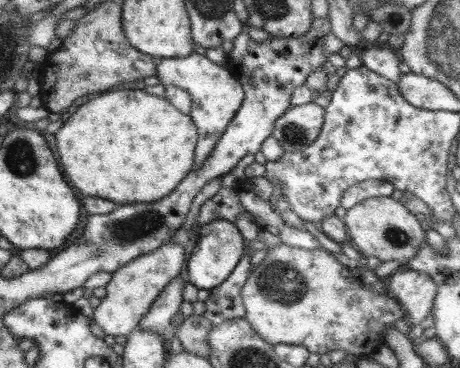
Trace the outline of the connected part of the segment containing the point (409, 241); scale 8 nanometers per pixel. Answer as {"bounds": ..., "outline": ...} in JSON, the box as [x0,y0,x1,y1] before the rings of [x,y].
{"bounds":[341,196,426,262],"outline":[[[391,196],[368,198],[341,213],[349,233],[349,242],[365,257],[377,257],[381,262],[408,262],[416,256],[425,239],[426,226],[418,222],[402,201],[394,200]]]}

